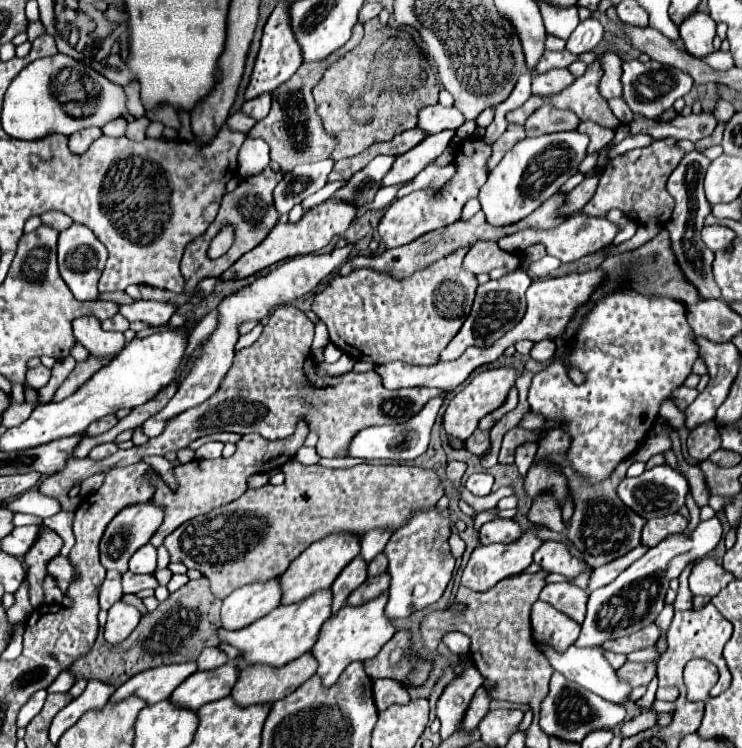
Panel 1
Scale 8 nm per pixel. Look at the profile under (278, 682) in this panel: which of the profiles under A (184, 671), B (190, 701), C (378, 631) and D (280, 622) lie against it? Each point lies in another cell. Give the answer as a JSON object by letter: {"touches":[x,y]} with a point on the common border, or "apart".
{"A":"apart","B":{"touches":[234,683]},"C":{"touches":[314,660]},"D":{"touches":[273,666]}}

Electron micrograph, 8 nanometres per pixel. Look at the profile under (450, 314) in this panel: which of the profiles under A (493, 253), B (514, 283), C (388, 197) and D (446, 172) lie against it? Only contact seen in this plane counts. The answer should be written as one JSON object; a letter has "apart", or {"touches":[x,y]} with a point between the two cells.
{"A":{"touches":[464,268]},"B":{"touches":[462,323]},"C":"apart","D":"apart"}

